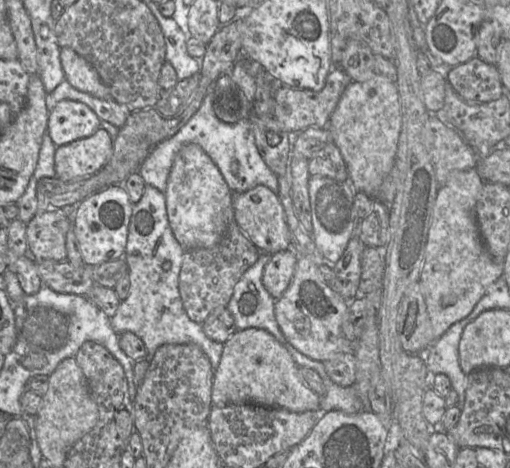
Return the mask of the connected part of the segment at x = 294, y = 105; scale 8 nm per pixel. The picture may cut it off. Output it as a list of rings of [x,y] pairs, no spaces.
[[[340,67],[329,72],[325,85],[320,91],[295,89],[287,85],[278,85],[274,90],[274,115],[287,133],[300,133],[309,127],[327,128],[330,116],[334,112],[344,90],[352,79]]]

